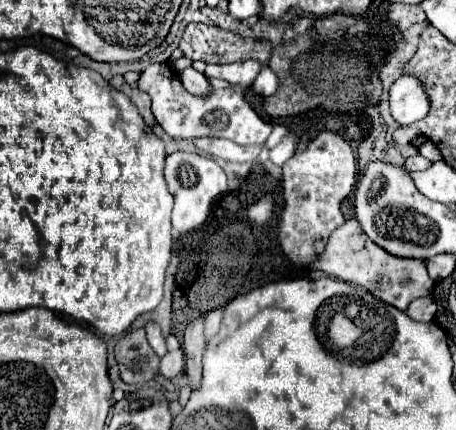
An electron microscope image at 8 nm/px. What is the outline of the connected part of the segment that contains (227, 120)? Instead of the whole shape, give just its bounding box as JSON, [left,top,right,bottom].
[137,63,271,145]

